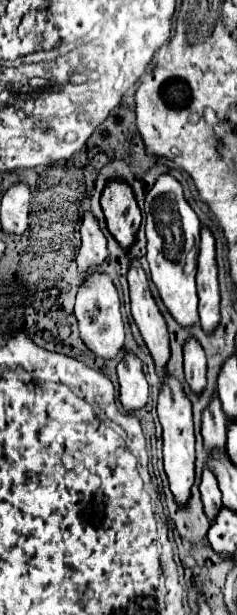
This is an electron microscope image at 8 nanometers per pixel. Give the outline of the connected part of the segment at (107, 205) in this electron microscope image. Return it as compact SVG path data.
M108 179L100 197L100 205L110 233L124 249L128 249L134 243L142 219L132 187L122 179Z

